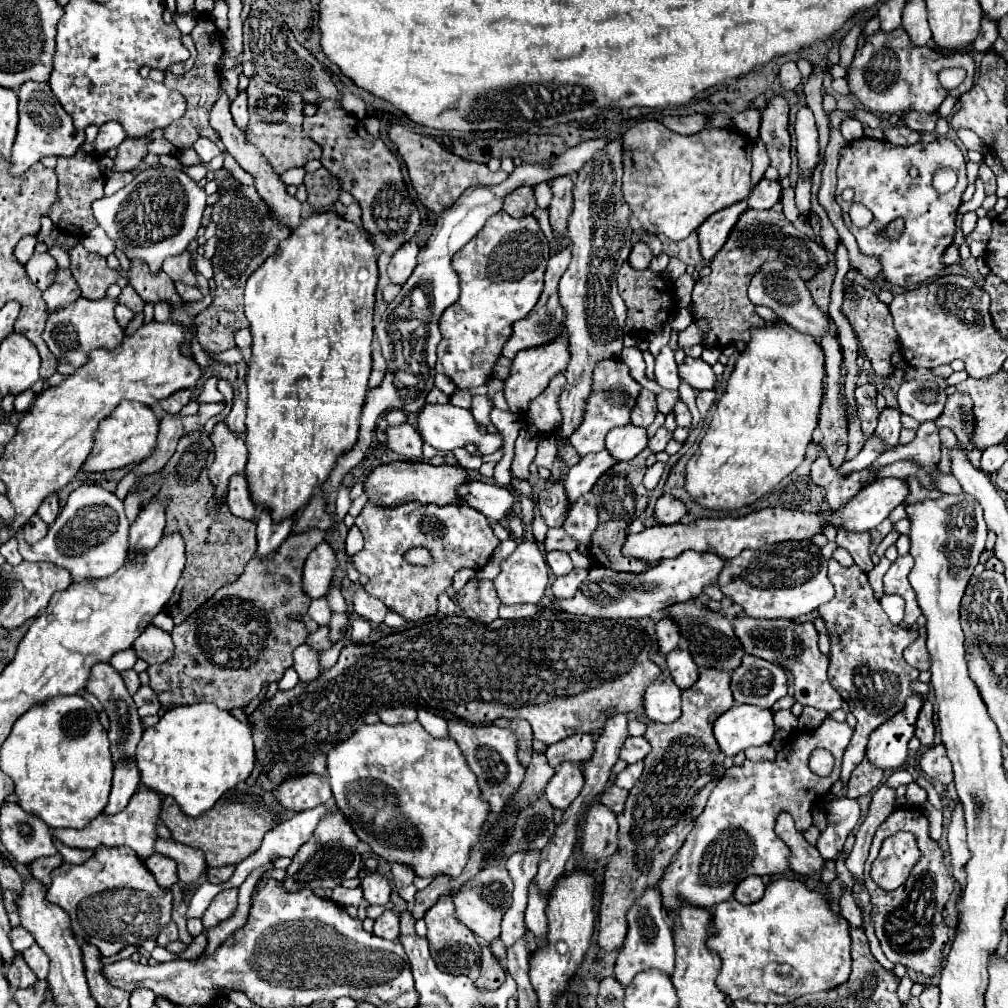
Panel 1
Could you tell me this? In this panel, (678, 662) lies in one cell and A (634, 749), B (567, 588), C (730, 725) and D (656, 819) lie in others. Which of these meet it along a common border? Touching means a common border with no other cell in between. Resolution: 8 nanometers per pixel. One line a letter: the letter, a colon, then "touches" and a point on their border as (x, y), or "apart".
A: apart
B: apart
C: apart
D: touches (695, 683)

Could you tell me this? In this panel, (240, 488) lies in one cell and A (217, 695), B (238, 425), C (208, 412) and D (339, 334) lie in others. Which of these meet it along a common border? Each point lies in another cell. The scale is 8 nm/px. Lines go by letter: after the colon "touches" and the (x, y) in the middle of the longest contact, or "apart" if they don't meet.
A: apart
B: apart
C: apart
D: touches (247, 490)

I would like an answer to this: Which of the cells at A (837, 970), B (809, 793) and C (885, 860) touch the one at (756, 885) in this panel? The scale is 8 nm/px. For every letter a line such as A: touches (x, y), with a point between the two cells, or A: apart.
A: touches (750, 903)
B: touches (744, 880)
C: apart

